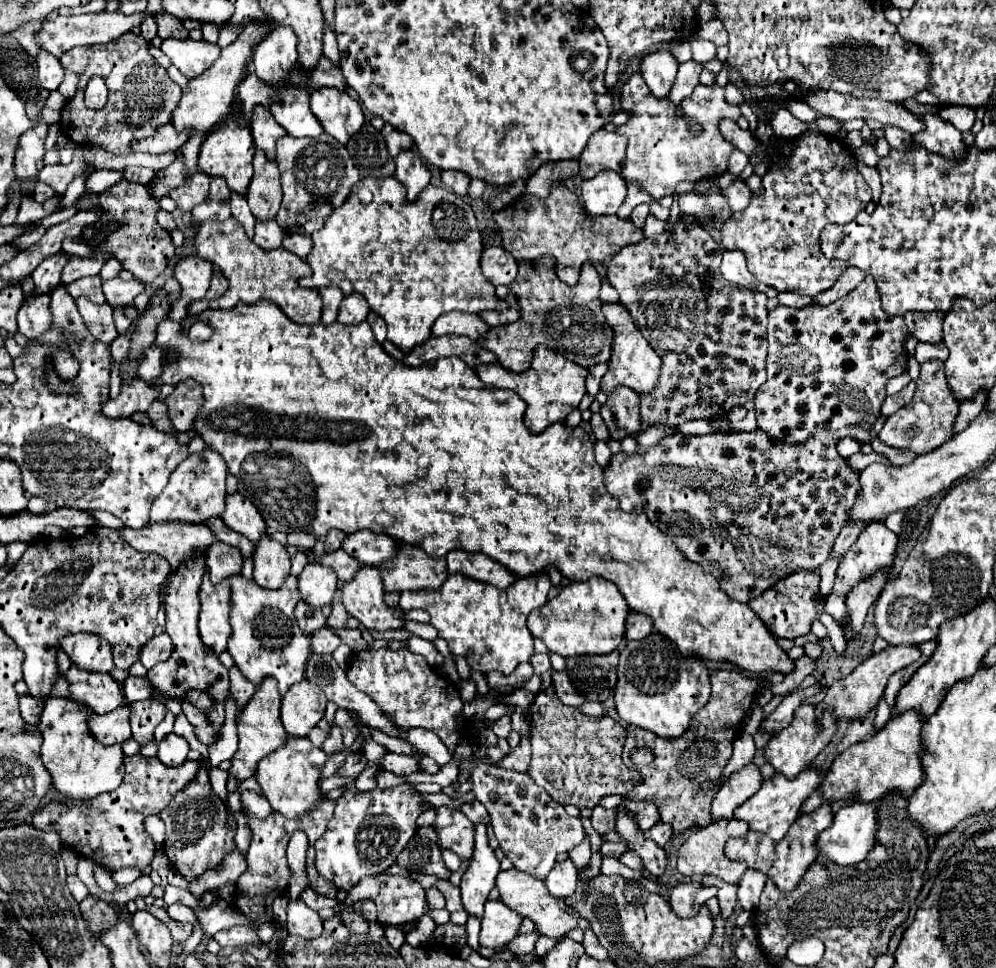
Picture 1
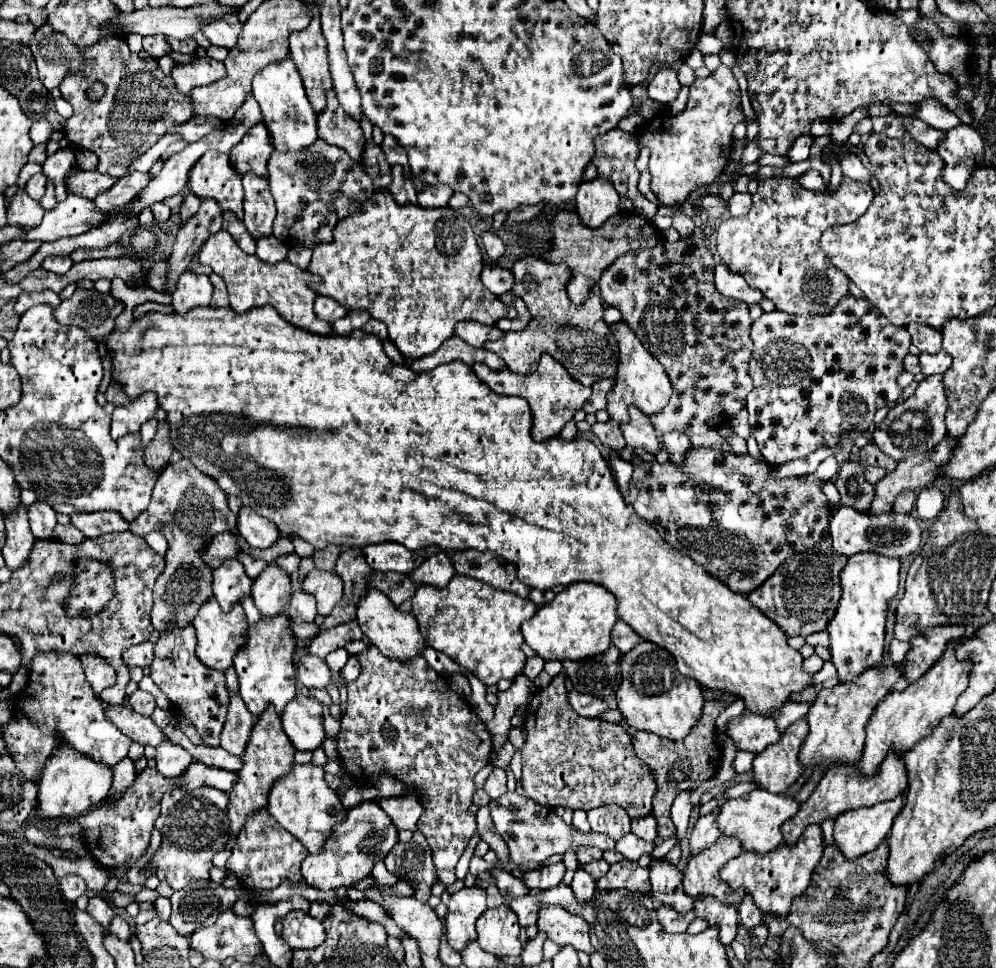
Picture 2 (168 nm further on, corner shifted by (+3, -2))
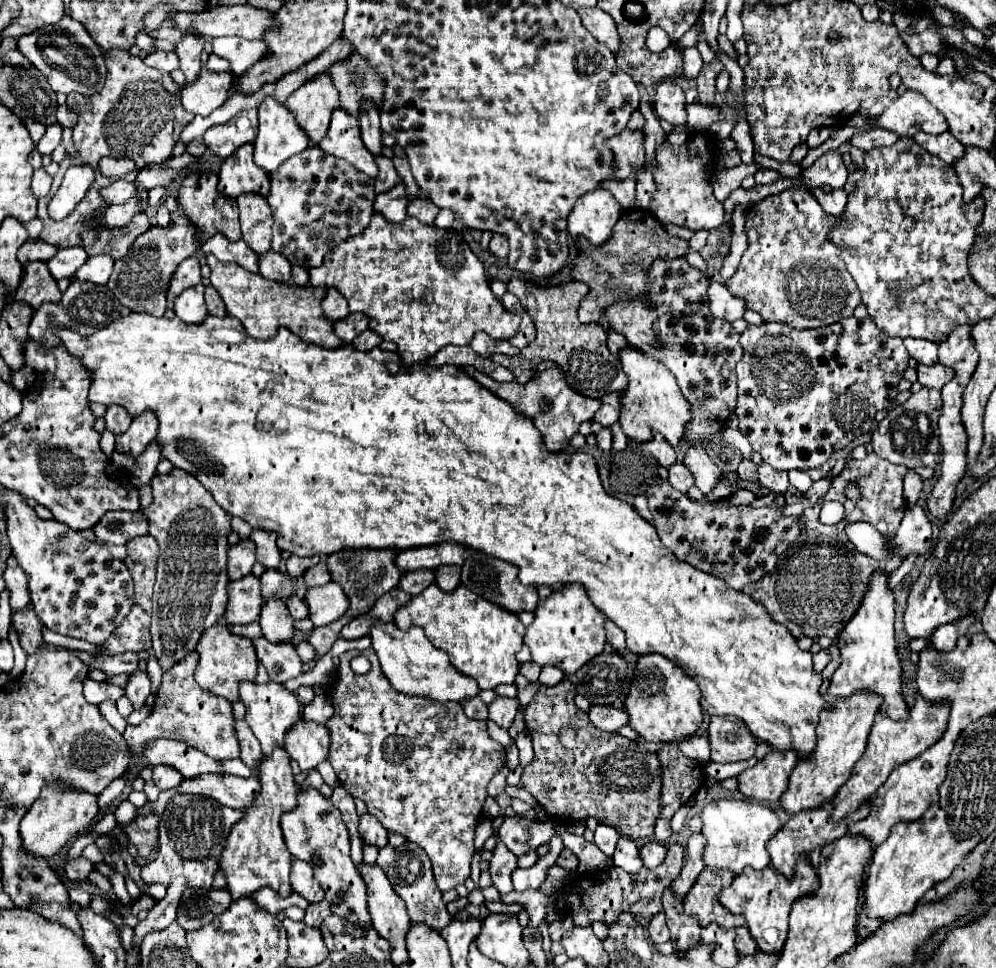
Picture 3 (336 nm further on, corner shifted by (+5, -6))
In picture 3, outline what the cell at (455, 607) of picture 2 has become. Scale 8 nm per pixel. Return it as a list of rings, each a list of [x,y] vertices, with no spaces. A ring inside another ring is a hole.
[[[430,584],[422,594],[414,596],[410,604],[396,612],[394,622],[402,630],[420,626],[436,648],[448,652],[452,666],[458,672],[472,676],[478,682],[480,690],[496,688],[498,684],[514,684],[520,668],[514,654],[524,644],[522,640],[526,628],[518,616],[484,600],[468,588],[458,586],[454,592],[442,592],[436,584]]]

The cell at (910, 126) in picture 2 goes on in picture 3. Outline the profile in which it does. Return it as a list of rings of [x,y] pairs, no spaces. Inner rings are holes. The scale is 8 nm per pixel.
[[[920,132],[918,136],[914,136],[914,140],[918,144],[922,144],[932,156],[938,156],[946,164],[956,164],[956,160],[960,160],[964,156],[964,146],[958,144],[958,140],[954,140],[954,136],[950,136],[950,132],[944,132],[938,136]]]

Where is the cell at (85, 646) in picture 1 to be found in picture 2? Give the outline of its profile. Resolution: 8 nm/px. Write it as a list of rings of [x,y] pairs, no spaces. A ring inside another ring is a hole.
[[[78,656],[78,658],[86,672],[86,680],[90,682],[96,694],[100,694],[104,688],[116,682],[116,672],[108,664],[108,660],[100,660],[100,656]]]

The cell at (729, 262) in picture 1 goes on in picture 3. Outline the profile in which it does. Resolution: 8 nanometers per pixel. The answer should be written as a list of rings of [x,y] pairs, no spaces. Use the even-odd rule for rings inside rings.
[[[712,280],[710,288],[708,288],[708,298],[710,298],[710,310],[716,318],[726,320],[726,322],[734,322],[738,318],[742,318],[746,304],[744,300],[732,296],[728,292],[728,288],[716,280]]]

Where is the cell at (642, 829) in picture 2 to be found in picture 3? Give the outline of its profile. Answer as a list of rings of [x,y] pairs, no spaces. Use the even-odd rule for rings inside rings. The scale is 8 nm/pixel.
[[[646,842],[642,848],[640,848],[640,858],[642,858],[642,862],[644,862],[644,866],[646,868],[650,868],[650,870],[654,870],[654,868],[658,868],[660,864],[662,864],[662,860],[666,858],[666,846],[664,844],[660,844],[660,842]]]

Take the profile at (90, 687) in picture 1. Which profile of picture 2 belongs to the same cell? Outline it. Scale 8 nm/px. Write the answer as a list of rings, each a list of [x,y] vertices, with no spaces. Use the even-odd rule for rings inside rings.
[[[100,700],[100,704],[116,728],[120,728],[120,732],[124,732],[134,742],[158,746],[166,740],[164,732],[150,718],[128,710],[124,704],[104,704],[104,700]]]

